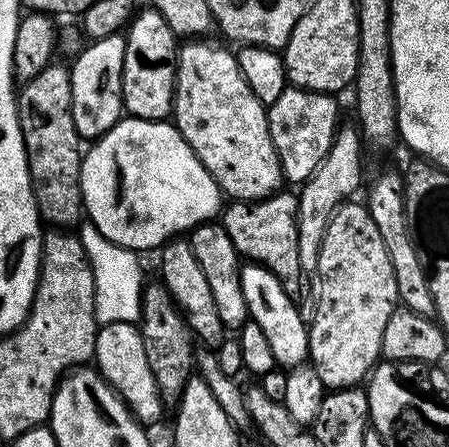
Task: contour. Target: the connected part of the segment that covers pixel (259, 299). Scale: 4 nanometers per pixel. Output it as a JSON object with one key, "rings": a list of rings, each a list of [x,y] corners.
{"rings":[[[256,263],[246,266],[239,273],[239,284],[240,300],[248,316],[255,323],[259,323],[259,327],[263,327],[263,335],[267,335],[267,343],[271,343],[271,355],[275,355],[278,366],[294,367],[302,364],[309,356],[309,331],[307,324],[300,318],[298,302],[287,296],[281,281],[270,269]]]}

